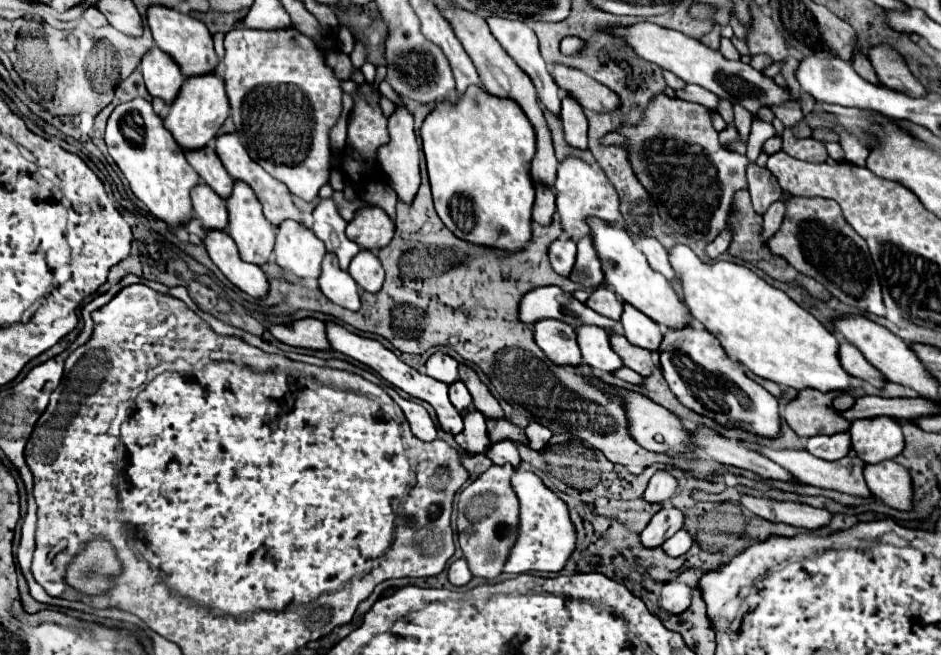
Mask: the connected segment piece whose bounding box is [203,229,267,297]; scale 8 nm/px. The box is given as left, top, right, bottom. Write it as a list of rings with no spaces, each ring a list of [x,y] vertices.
[[[205,231],[203,245],[211,261],[223,271],[223,275],[233,285],[237,285],[251,297],[263,297],[267,293],[265,273],[259,269],[259,265],[251,265],[239,257],[239,249],[235,249],[235,241],[227,231]]]

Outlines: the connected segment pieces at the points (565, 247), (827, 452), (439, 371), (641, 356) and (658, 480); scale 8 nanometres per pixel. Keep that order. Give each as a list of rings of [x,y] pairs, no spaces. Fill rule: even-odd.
[[[559,237],[555,243],[551,243],[551,249],[547,251],[547,257],[551,261],[551,267],[555,273],[567,277],[575,263],[575,241],[567,241],[567,237]]]
[[[835,433],[831,437],[811,437],[805,445],[815,457],[825,457],[825,461],[837,461],[851,451],[851,435],[849,433]]]
[[[437,351],[437,353],[433,353],[429,359],[427,359],[427,363],[425,363],[425,373],[429,375],[429,377],[433,377],[433,379],[439,379],[439,381],[443,381],[443,383],[455,383],[457,379],[459,379],[459,375],[457,375],[457,361],[449,355],[449,353],[445,353],[445,351]]]
[[[615,335],[615,337],[609,337],[611,341],[611,347],[615,349],[615,353],[623,359],[623,363],[627,367],[631,367],[633,371],[637,371],[639,375],[651,375],[655,363],[651,359],[651,353],[647,349],[639,349],[637,345],[631,345],[623,335]]]
[[[663,469],[663,471],[657,471],[651,477],[651,481],[649,481],[643,497],[647,497],[649,503],[669,505],[669,497],[673,495],[675,487],[677,487],[677,479],[671,475],[669,469]]]

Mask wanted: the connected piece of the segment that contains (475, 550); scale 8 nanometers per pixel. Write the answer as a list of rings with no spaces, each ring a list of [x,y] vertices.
[[[491,465],[483,475],[469,483],[459,499],[459,545],[463,557],[475,577],[495,579],[503,573],[503,565],[511,549],[515,547],[515,537],[519,531],[519,499],[511,489],[511,475],[515,467],[511,465]]]

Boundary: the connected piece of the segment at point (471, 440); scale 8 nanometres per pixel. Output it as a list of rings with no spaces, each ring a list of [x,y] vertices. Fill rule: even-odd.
[[[473,407],[467,409],[467,417],[463,417],[463,425],[465,425],[463,431],[455,435],[457,445],[469,453],[485,453],[489,445],[489,437],[487,437],[487,425],[483,413],[479,415],[479,411],[475,411]]]

